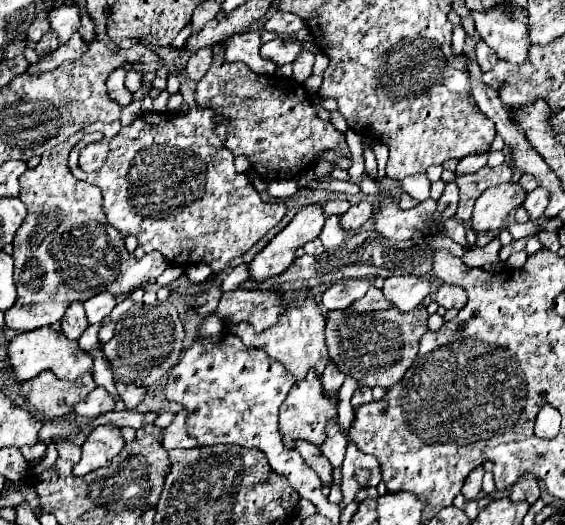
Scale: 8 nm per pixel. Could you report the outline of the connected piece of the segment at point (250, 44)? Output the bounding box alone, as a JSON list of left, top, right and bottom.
[226,30,276,76]

